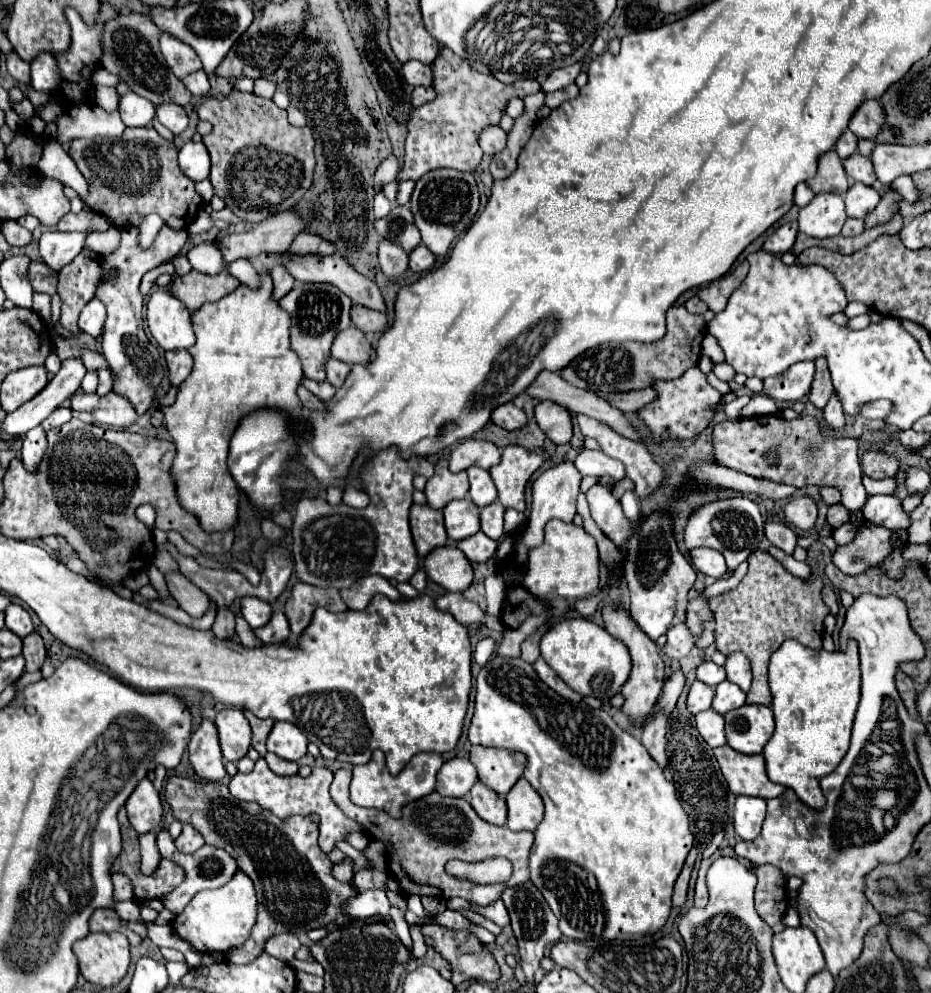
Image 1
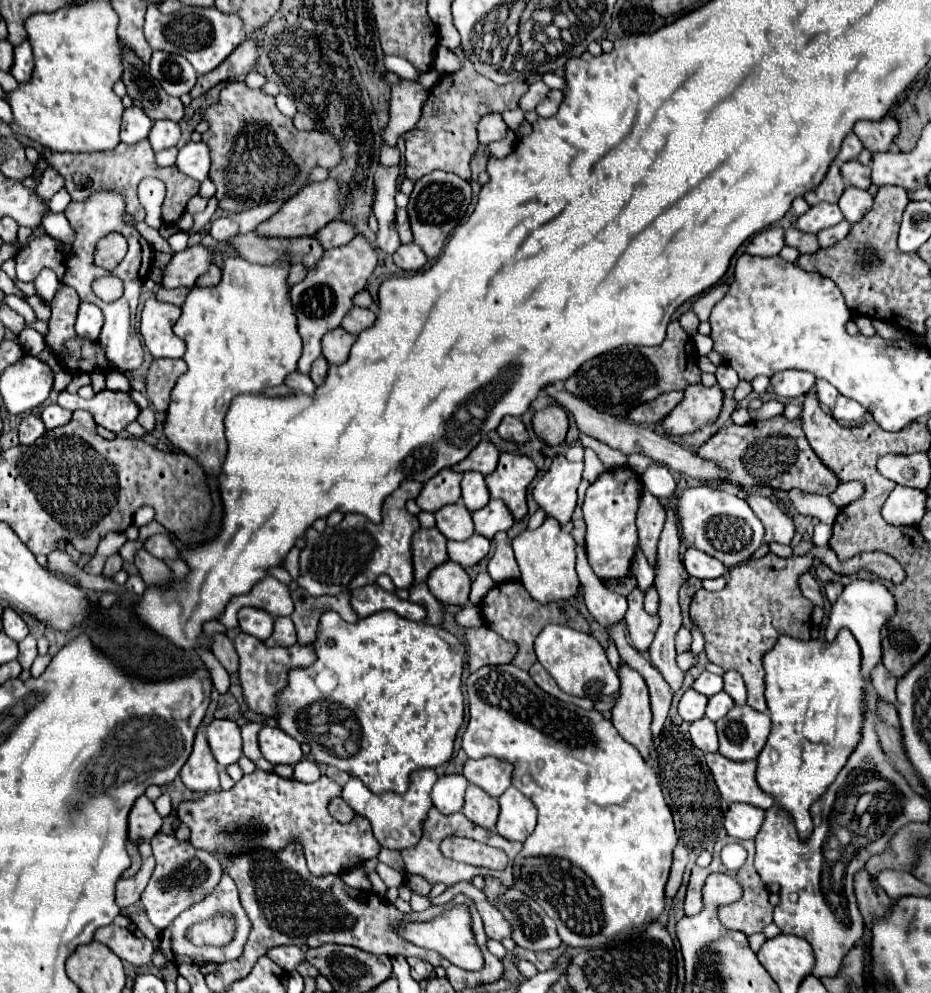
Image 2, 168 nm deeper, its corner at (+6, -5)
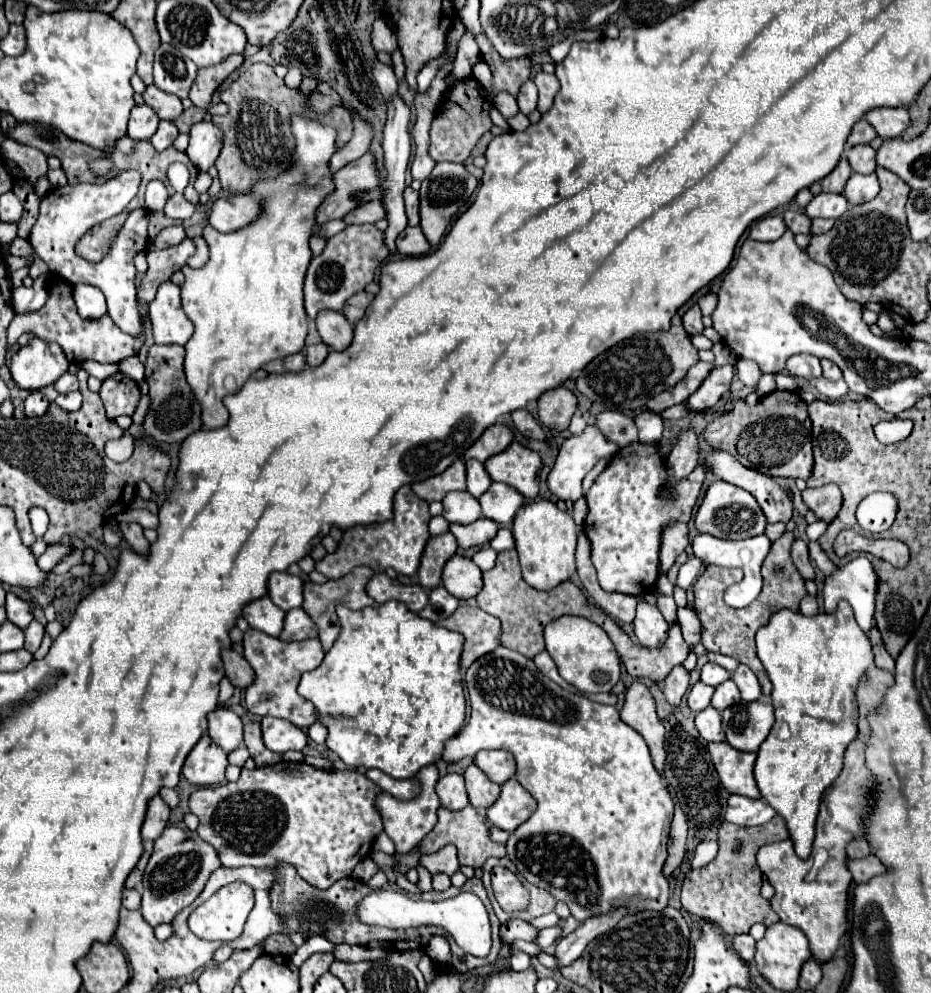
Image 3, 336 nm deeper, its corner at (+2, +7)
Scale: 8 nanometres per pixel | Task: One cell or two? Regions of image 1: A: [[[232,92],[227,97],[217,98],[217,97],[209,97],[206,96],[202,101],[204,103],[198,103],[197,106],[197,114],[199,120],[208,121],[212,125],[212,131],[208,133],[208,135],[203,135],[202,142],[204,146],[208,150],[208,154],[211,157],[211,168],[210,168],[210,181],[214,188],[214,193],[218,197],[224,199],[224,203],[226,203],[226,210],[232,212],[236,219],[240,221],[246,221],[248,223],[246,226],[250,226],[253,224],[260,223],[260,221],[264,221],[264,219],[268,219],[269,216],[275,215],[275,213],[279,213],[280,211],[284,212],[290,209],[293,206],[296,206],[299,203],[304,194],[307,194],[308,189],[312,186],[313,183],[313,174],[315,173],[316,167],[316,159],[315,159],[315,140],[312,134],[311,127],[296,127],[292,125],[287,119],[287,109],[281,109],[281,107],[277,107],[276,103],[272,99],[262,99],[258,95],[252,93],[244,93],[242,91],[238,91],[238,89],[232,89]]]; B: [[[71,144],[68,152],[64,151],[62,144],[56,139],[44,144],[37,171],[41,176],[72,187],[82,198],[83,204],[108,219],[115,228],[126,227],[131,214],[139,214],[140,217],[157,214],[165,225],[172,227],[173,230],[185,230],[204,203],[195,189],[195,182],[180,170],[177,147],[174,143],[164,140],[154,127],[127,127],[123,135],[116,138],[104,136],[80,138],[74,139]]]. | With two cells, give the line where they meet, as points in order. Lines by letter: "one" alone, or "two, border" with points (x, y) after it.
A: one
B: two, border (68, 152), (67, 154), (87, 183), (87, 191), (82, 199)

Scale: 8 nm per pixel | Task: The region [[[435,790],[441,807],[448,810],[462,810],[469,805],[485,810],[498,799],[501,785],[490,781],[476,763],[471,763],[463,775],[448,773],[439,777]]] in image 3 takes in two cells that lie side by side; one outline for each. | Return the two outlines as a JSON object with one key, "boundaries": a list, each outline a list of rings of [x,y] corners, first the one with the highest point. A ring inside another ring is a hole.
{"boundaries":[[[[471,763],[463,773],[465,787],[470,805],[478,810],[489,808],[498,799],[501,785],[489,780],[489,778],[476,766]]],[[[448,773],[443,778],[439,777],[436,793],[438,793],[441,807],[448,810],[462,810],[470,805],[463,775]]]]}

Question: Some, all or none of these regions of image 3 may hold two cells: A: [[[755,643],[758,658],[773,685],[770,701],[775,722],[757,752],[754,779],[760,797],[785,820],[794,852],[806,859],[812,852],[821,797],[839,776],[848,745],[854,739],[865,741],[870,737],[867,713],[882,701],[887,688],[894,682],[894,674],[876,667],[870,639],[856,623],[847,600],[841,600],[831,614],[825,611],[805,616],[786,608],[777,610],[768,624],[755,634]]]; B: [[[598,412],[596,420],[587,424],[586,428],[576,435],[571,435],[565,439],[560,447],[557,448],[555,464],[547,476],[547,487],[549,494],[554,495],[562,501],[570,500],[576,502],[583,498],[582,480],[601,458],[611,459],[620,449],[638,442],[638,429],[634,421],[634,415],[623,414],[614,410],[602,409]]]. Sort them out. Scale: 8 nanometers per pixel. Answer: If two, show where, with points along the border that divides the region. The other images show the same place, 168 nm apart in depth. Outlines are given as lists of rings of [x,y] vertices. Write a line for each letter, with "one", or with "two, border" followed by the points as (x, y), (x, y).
A: two, border (874, 665), (872, 664), (858, 678), (854, 689), (854, 699), (857, 706), (857, 738)
B: two, border (592, 423), (607, 437), (621, 448)

